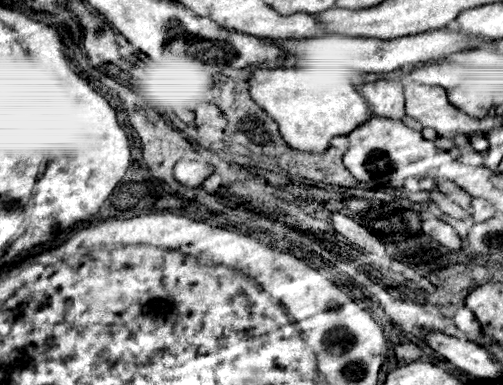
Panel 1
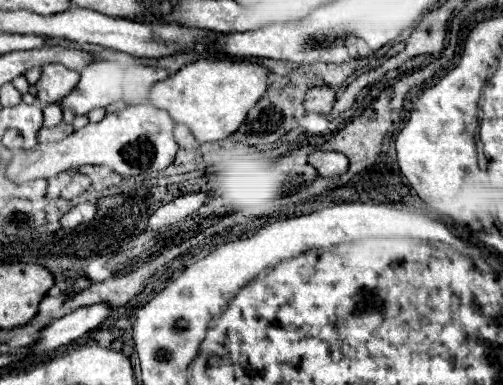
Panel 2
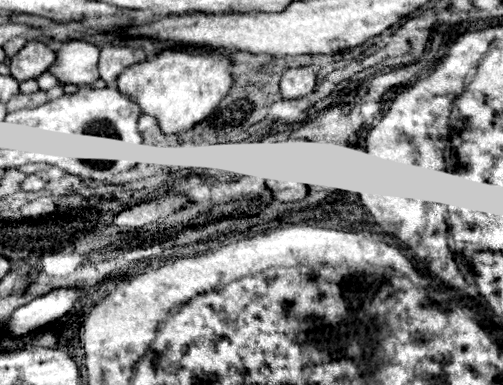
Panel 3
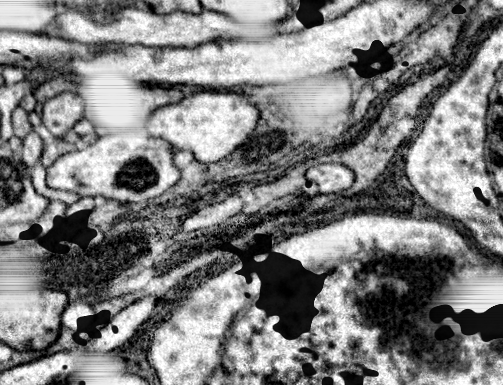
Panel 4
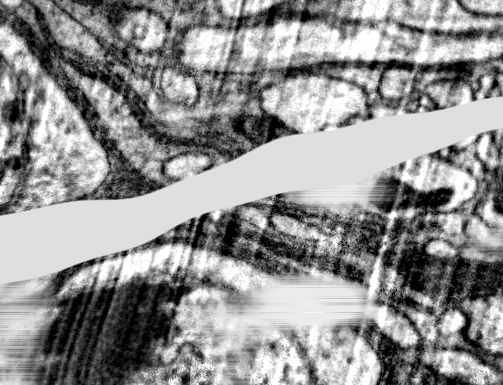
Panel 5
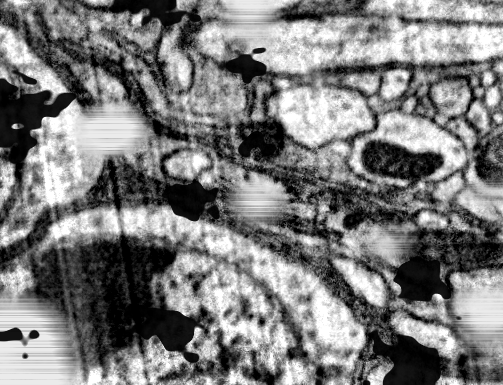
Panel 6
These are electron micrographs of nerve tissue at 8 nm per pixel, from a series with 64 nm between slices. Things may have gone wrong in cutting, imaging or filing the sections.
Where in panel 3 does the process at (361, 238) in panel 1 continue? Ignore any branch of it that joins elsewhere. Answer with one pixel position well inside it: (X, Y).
(147, 212)

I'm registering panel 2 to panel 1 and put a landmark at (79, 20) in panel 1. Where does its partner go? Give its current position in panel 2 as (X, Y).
(450, 15)

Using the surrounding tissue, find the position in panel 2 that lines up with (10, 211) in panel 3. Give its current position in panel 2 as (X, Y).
(50, 223)

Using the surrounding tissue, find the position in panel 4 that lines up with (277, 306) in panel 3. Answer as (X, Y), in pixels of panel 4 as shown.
(340, 294)

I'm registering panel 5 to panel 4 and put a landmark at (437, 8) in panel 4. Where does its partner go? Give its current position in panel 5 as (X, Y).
(69, 2)

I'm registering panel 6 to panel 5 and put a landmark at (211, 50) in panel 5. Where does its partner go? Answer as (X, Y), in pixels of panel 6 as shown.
(209, 39)

